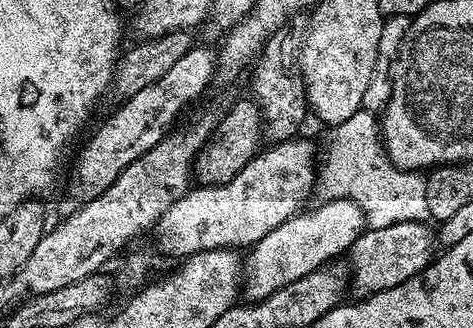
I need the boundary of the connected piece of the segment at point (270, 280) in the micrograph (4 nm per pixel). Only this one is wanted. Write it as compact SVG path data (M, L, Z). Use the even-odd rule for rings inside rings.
M324 200L317 208L310 208L297 212L282 226L274 226L266 238L247 249L242 260L242 292L249 301L266 298L274 290L282 290L282 286L343 257L366 227L362 210L349 200Z

